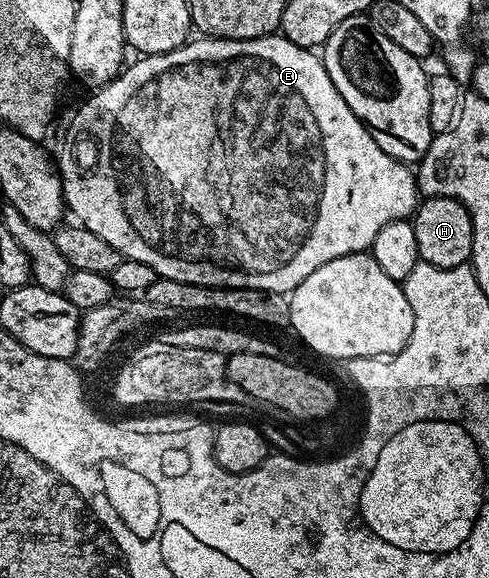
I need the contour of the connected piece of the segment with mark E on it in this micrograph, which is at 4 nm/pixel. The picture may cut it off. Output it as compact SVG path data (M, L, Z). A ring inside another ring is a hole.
M270 35L259 39L223 39L222 37L202 36L197 40L201 41L190 39L175 51L138 56L136 58L138 61L134 65L132 63L126 64L114 81L108 81L96 91L90 92L93 94L78 107L77 114L70 119L69 130L65 133L65 142L61 145L59 184L61 194L65 196L68 212L70 214L73 212L77 216L74 218L86 229L95 231L95 235L99 235L102 239L107 239L107 243L111 243L111 247L120 251L122 258L147 263L147 267L155 270L158 277L186 281L192 285L212 285L223 289L262 289L263 291L288 295L295 287L299 287L299 283L303 283L303 279L307 279L307 275L311 275L311 271L323 267L323 263L331 263L331 259L339 259L348 253L366 252L372 246L375 235L379 235L379 231L387 223L412 218L419 204L419 190L414 170L406 162L396 161L391 155L387 155L383 151L383 147L379 147L379 143L375 143L369 129L355 116L351 107L347 107L347 103L343 103L339 91L335 91L335 83L331 83L331 75L327 75L324 60L318 54L316 57L316 52L313 49L299 47L295 43L291 43L284 35Z

